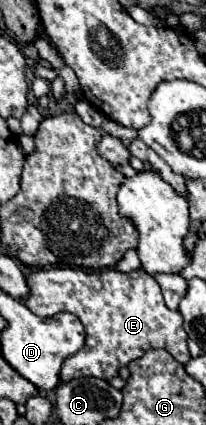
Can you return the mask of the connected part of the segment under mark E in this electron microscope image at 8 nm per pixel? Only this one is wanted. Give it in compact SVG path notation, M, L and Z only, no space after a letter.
M54 267L38 269L30 273L26 281L30 293L22 303L32 313L50 317L54 313L68 311L74 313L86 329L84 347L62 363L60 379L64 383L78 377L110 379L120 367L126 367L128 361L142 357L154 347L166 349L180 363L190 361L182 317L164 305L160 285L148 273L144 273L144 269L125 273L114 269L82 271Z

